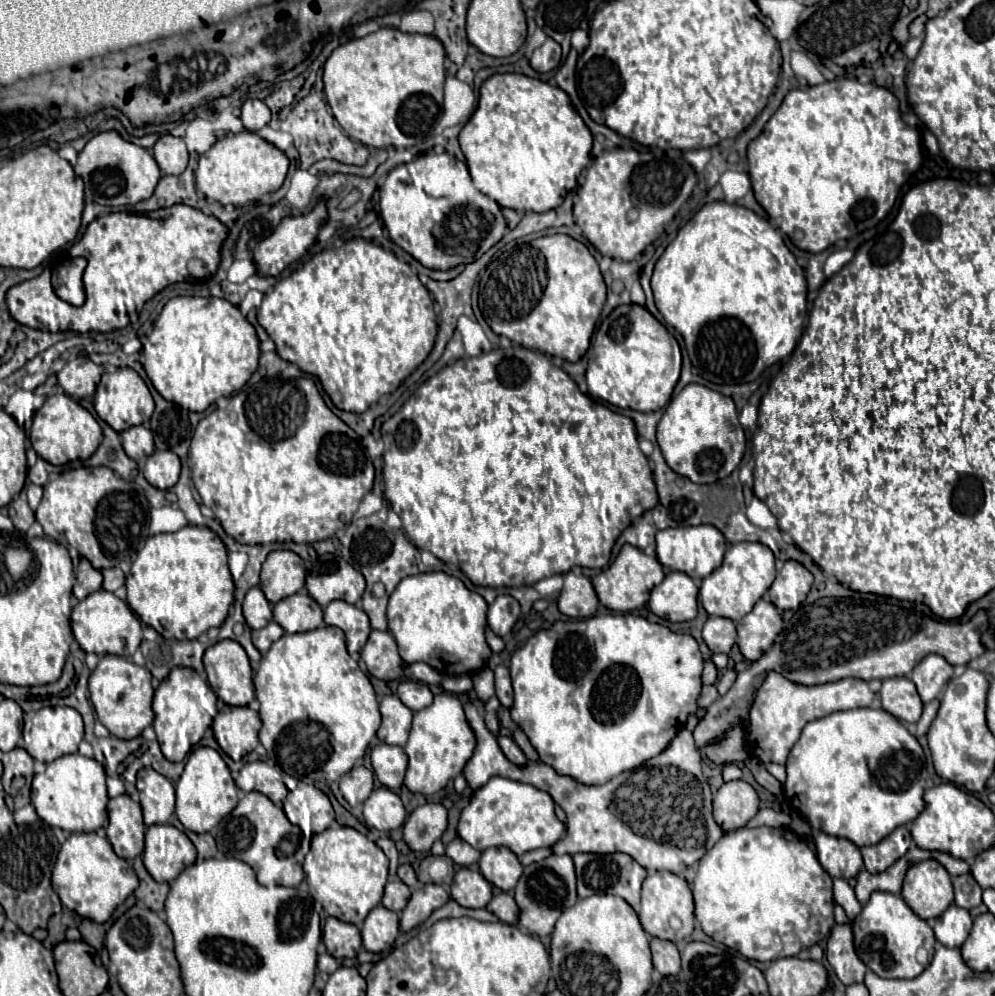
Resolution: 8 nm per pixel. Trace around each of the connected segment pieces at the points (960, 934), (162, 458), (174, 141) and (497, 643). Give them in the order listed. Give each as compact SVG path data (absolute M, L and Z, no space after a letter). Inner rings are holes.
M949 905L947 911L939 915L933 923L935 939L945 947L961 947L961 943L965 943L971 931L971 925L973 925L973 919L967 909Z
M155 451L145 465L145 479L157 489L171 489L179 481L181 463L173 451Z
M163 135L155 143L155 161L159 163L161 173L165 175L181 175L187 167L189 153L185 141L173 135Z
M487 629L485 635L487 635L487 645L491 647L493 653L501 653L505 649L505 641L499 635L495 635L491 629Z

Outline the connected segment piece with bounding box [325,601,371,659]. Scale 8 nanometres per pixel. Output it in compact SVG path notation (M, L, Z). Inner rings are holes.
M333 601L325 609L325 623L339 627L347 637L347 651L351 657L359 659L359 651L369 639L371 627L369 617L363 609L345 603L345 601Z

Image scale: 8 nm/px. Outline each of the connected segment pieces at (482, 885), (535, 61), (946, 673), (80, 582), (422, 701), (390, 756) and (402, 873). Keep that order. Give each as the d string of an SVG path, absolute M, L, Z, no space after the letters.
M461 867L451 883L451 897L463 907L485 907L493 897L493 885L477 871Z
M547 39L539 49L533 51L531 57L531 67L539 73L547 73L551 69L555 69L561 61L561 47L559 43L555 43L553 39Z
M927 655L913 671L911 681L917 687L917 693L923 703L929 703L935 699L945 683L953 677L953 667L941 657L941 655Z
M81 559L79 567L77 567L77 581L73 585L73 595L77 599L85 599L89 593L101 589L101 573L87 561L87 559Z
M401 681L397 695L411 711L425 709L433 703L431 689L425 683L419 683L419 681Z
M379 743L371 751L371 765L377 779L387 787L397 791L403 785L405 769L407 769L407 755L401 747Z
M399 865L399 869L397 869L397 877L399 877L405 885L409 885L409 887L417 885L417 877L415 877L415 871L413 871L411 865Z

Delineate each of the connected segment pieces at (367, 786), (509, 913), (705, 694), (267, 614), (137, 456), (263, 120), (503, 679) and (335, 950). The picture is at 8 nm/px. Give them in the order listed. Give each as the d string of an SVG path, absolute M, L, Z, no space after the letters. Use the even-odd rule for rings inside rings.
M357 765L347 775L341 777L339 787L341 787L341 793L343 793L345 801L351 807L355 807L371 795L371 791L373 791L373 773L369 769L365 769L363 765Z
M497 893L491 903L487 905L487 911L497 915L503 923L515 923L517 921L517 903L509 893Z
M703 685L701 695L699 695L699 699L697 699L697 707L709 707L709 703L713 703L717 697L719 697L719 695L717 695L715 685Z
M259 587L249 589L243 601L243 617L251 629L265 627L273 615L271 615L271 603L265 599L263 591Z
M139 425L123 431L121 441L123 441L123 449L125 449L127 457L131 457L137 463L145 461L155 451L151 431L145 427L139 427Z
M259 99L245 101L243 109L241 109L241 121L243 121L243 125L245 125L247 131L257 133L261 127L265 127L271 121L271 111Z
M499 665L495 669L495 693L503 707L513 705L513 687L511 687L511 679L509 679L509 669L503 665Z
M327 917L323 927L323 943L327 947L327 953L333 955L335 959L343 959L343 957L353 959L361 949L361 933L351 923L343 923L339 919Z

